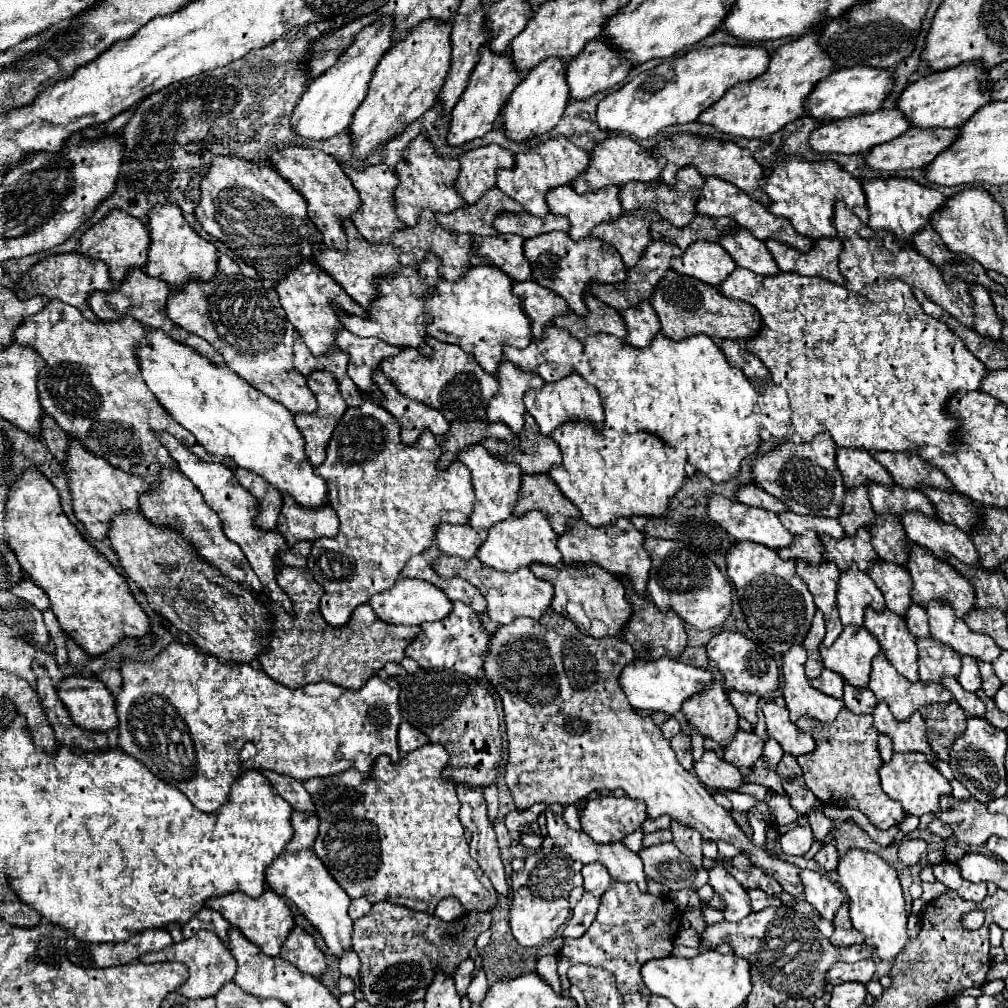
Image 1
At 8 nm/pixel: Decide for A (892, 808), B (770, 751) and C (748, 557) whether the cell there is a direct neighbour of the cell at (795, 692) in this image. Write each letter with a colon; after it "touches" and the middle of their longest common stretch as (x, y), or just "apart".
A: touches (819, 720)
B: apart
C: touches (790, 646)

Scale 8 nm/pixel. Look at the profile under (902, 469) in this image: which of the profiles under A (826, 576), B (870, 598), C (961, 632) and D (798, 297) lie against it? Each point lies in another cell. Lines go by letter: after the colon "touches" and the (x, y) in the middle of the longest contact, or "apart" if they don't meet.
A: apart
B: apart
C: apart
D: touches (893, 452)

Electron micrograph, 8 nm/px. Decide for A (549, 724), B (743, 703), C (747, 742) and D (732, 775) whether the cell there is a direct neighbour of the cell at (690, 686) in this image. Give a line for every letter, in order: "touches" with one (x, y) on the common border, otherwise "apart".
A: touches (622, 689)
B: apart
C: apart
D: apart

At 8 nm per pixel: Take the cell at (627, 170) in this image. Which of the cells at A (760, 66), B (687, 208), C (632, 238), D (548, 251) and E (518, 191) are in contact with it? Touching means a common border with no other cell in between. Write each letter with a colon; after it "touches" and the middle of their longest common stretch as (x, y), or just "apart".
A: touches (624, 134)
B: touches (639, 181)
C: apart
D: apart
E: touches (583, 172)

